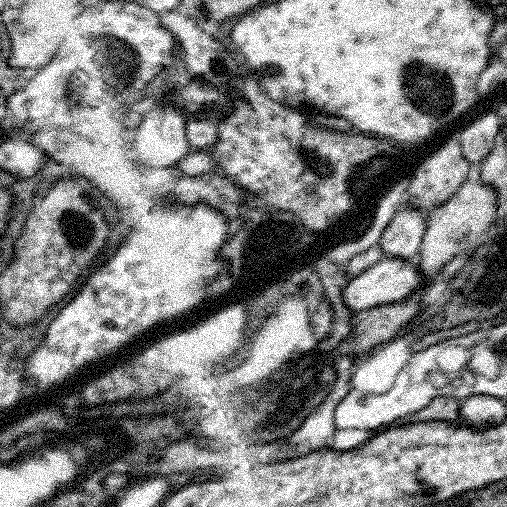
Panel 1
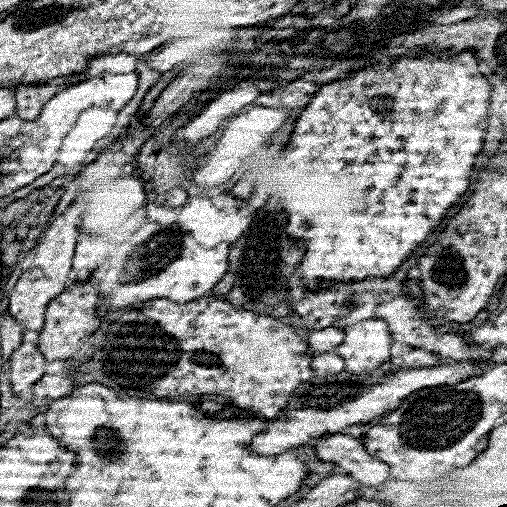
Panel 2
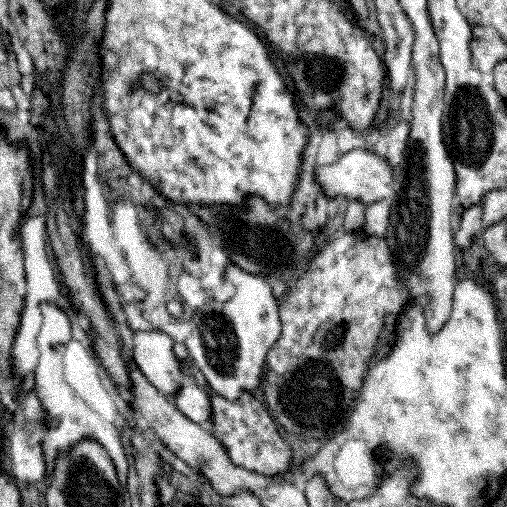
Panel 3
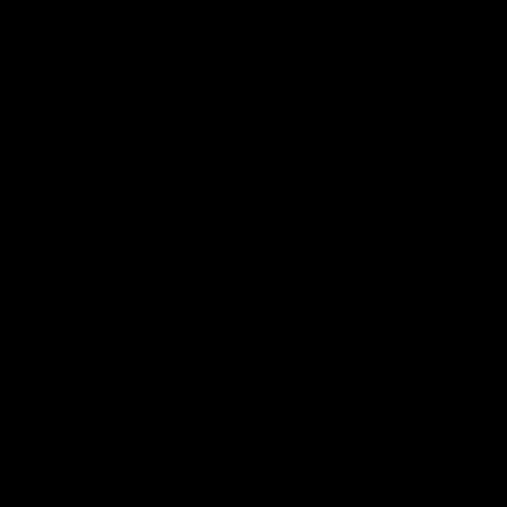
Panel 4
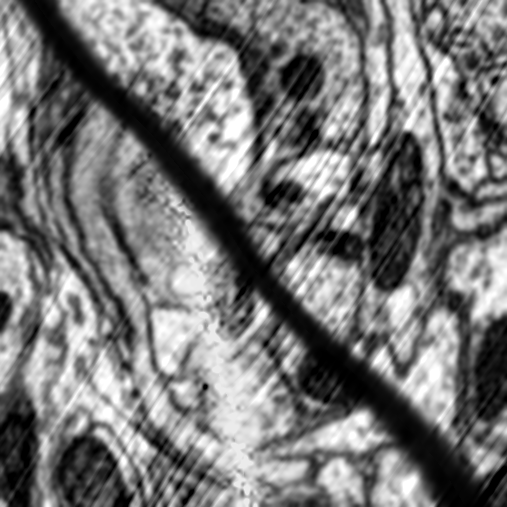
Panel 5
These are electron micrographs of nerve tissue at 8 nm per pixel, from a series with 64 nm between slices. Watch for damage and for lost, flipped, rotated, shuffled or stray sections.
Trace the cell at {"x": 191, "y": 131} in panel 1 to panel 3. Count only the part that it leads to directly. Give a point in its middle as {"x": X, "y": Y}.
{"x": 376, "y": 219}

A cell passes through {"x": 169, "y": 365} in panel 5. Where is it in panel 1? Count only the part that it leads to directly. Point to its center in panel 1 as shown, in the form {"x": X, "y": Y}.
{"x": 393, "y": 278}

